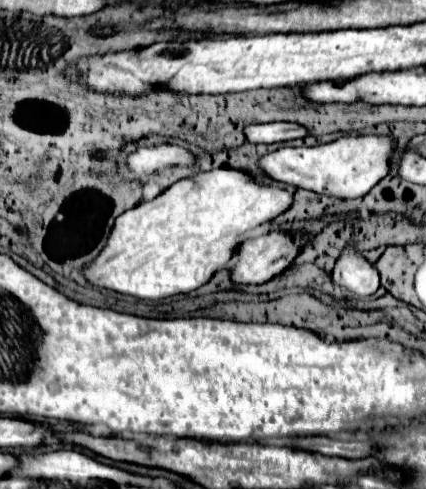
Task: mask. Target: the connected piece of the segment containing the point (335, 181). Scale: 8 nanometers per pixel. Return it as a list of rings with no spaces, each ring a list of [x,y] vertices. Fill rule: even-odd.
[[[361,135],[341,137],[333,143],[317,147],[281,147],[261,157],[259,169],[269,179],[283,183],[285,187],[307,189],[313,193],[325,193],[341,199],[355,199],[369,193],[371,187],[387,175],[391,143],[393,141],[385,135]]]

